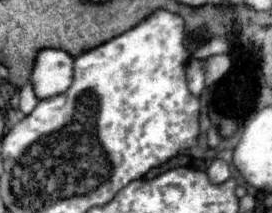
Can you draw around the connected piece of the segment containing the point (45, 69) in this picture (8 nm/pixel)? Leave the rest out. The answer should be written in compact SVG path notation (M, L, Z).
M41 49L29 81L37 99L61 95L73 81L73 57L61 49Z

